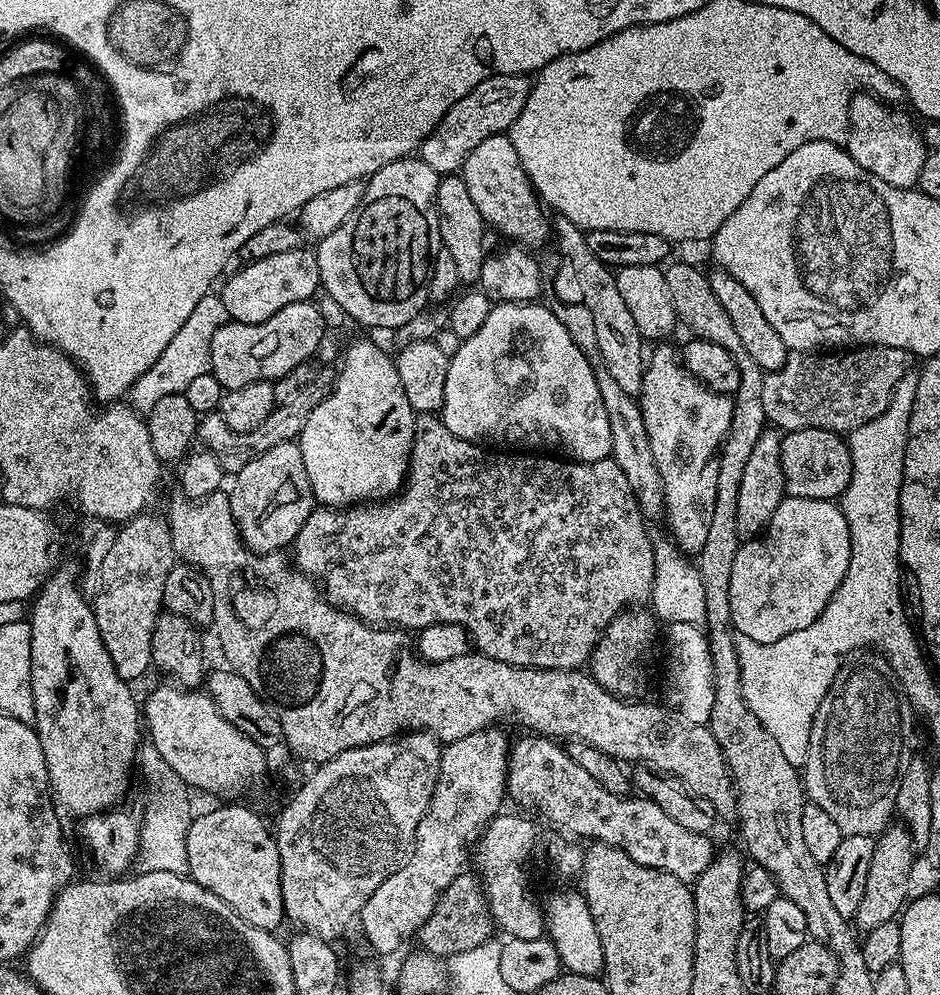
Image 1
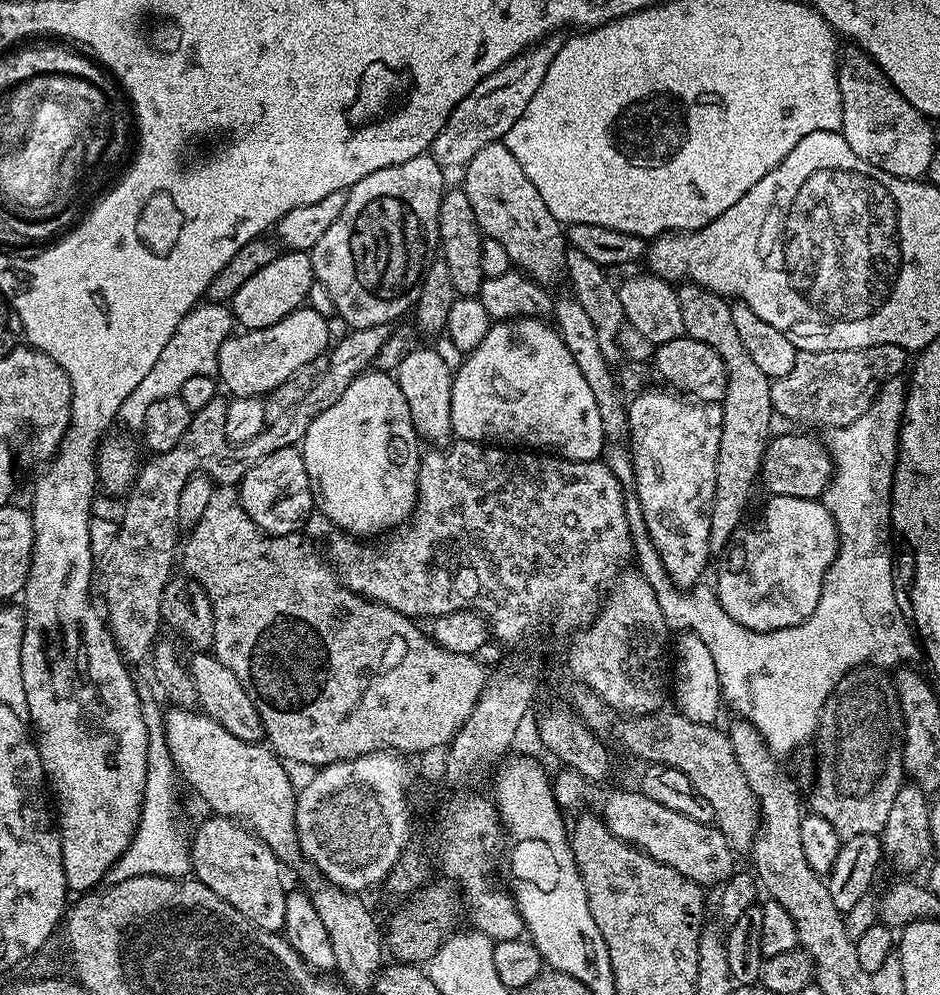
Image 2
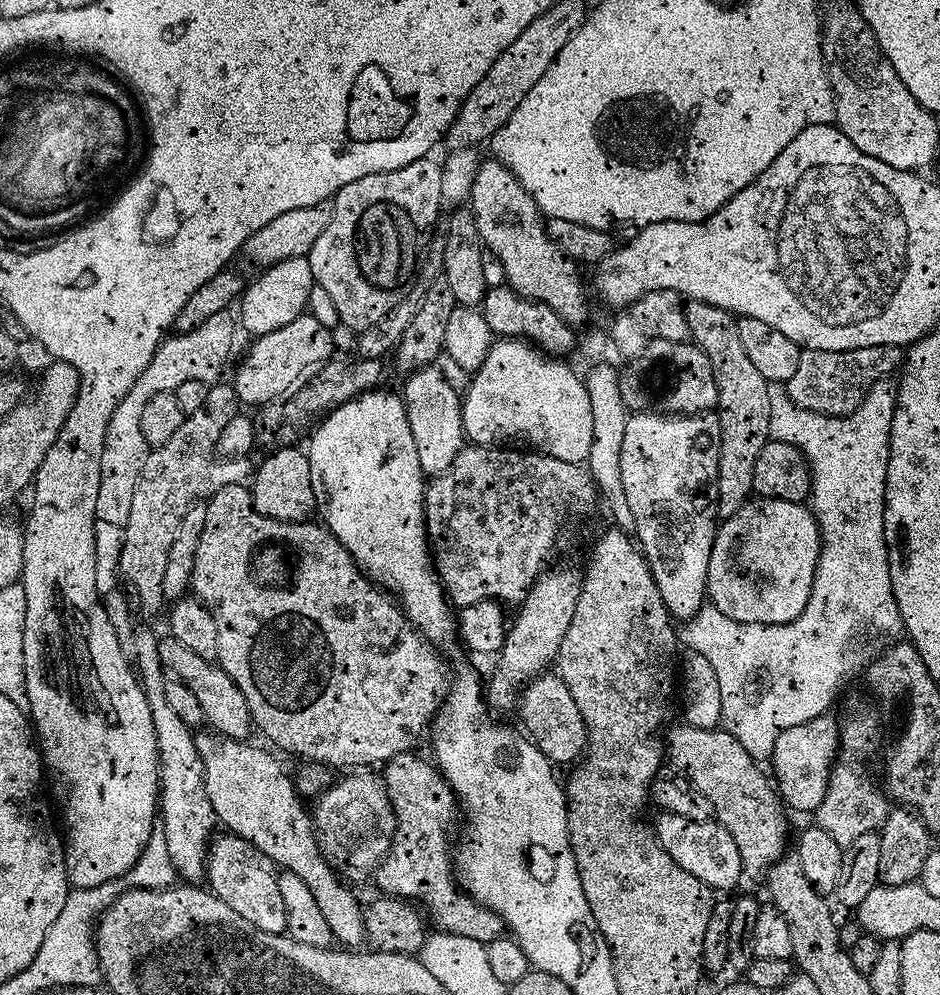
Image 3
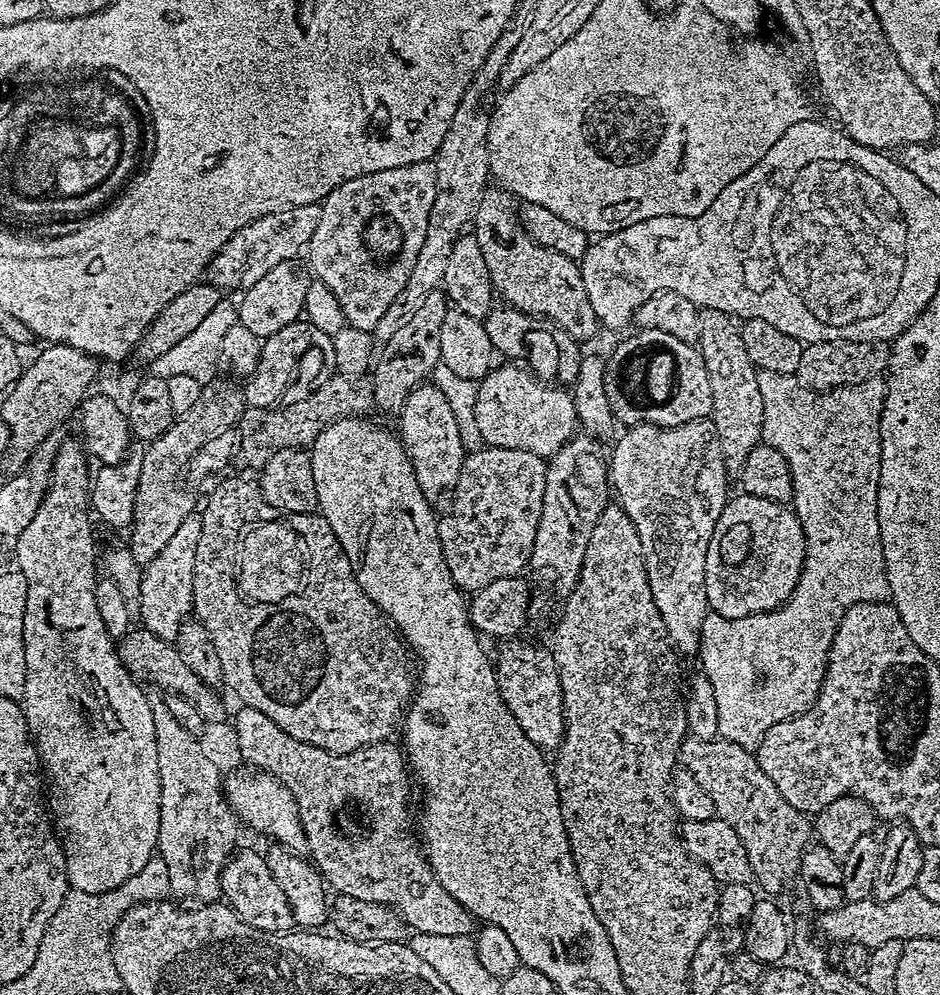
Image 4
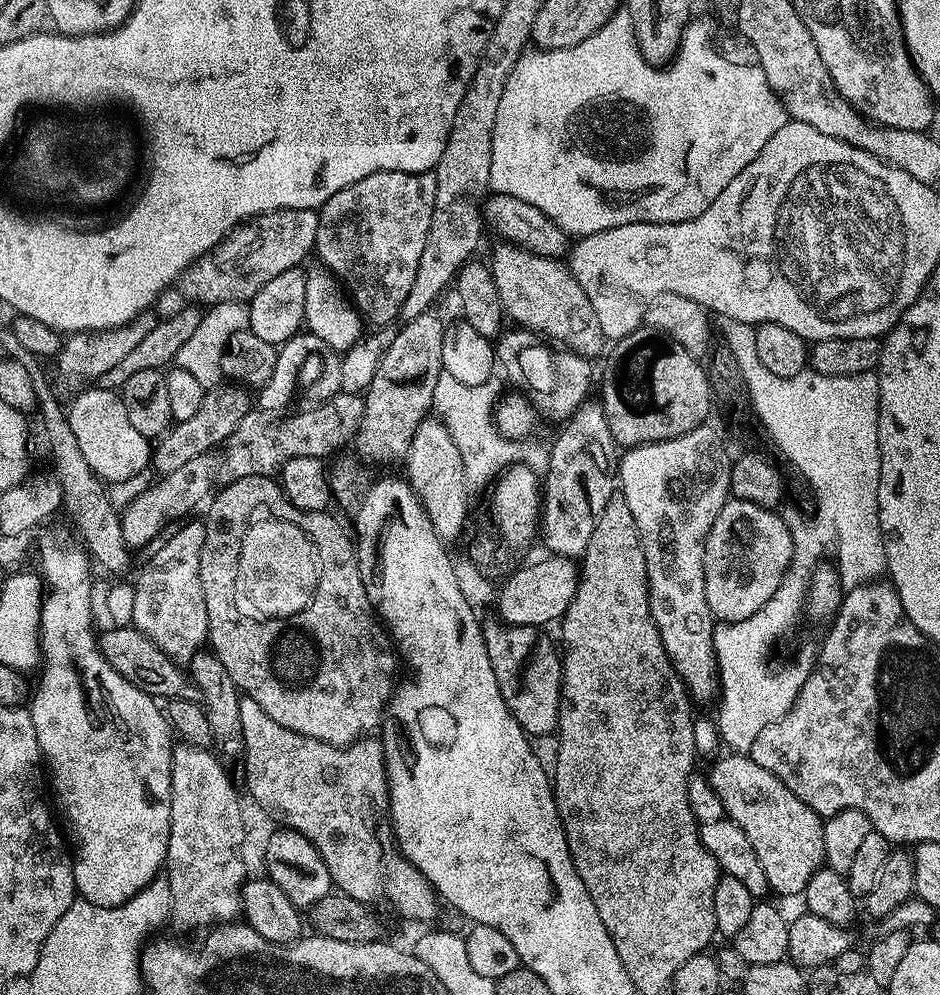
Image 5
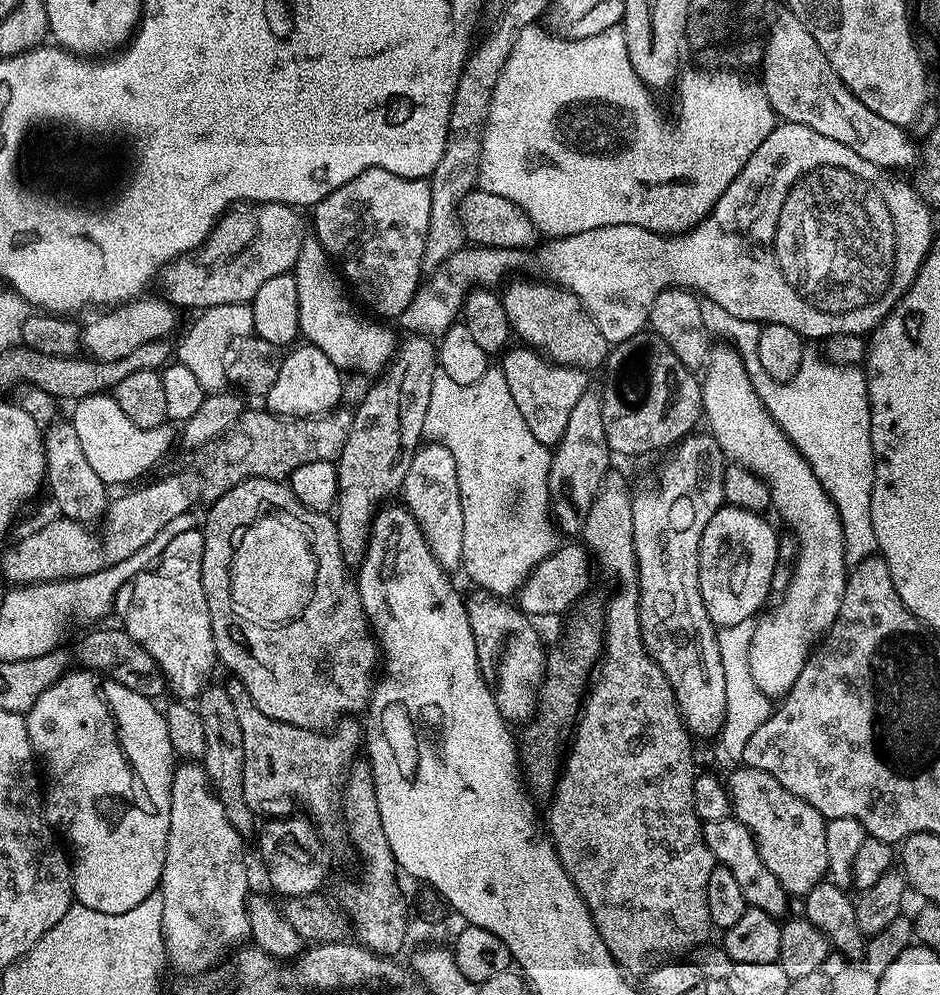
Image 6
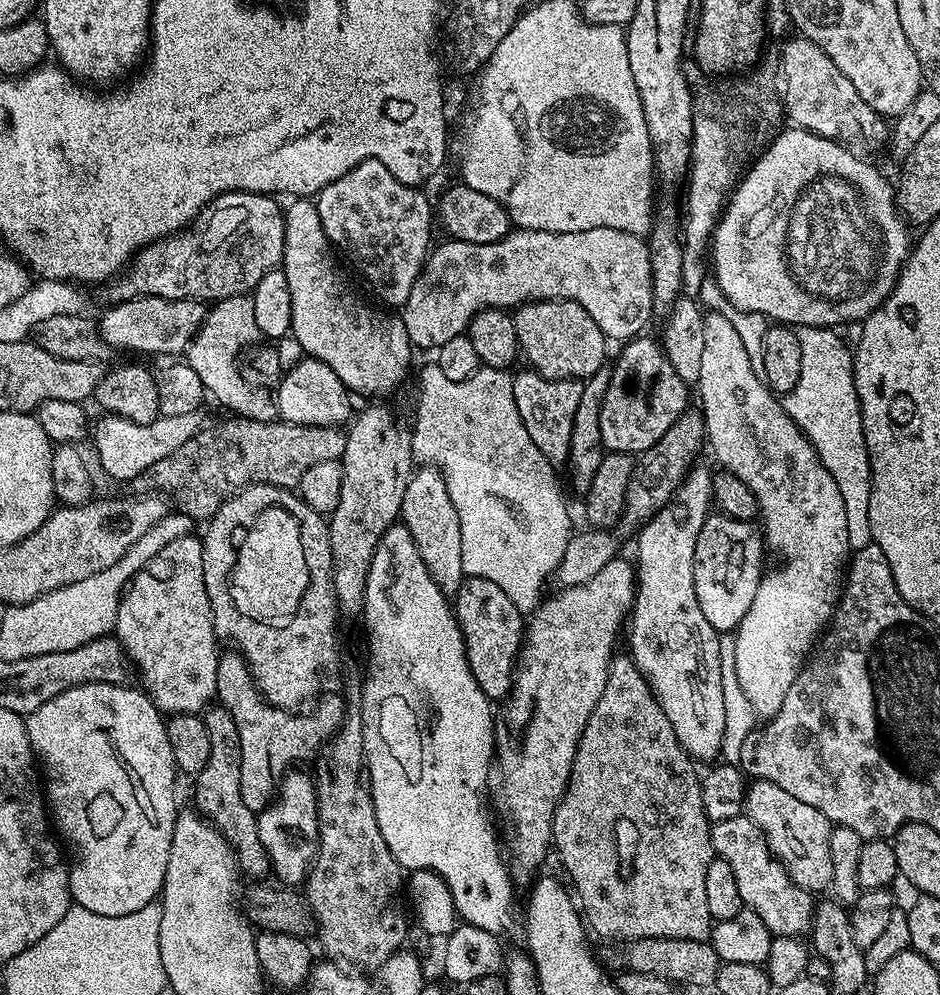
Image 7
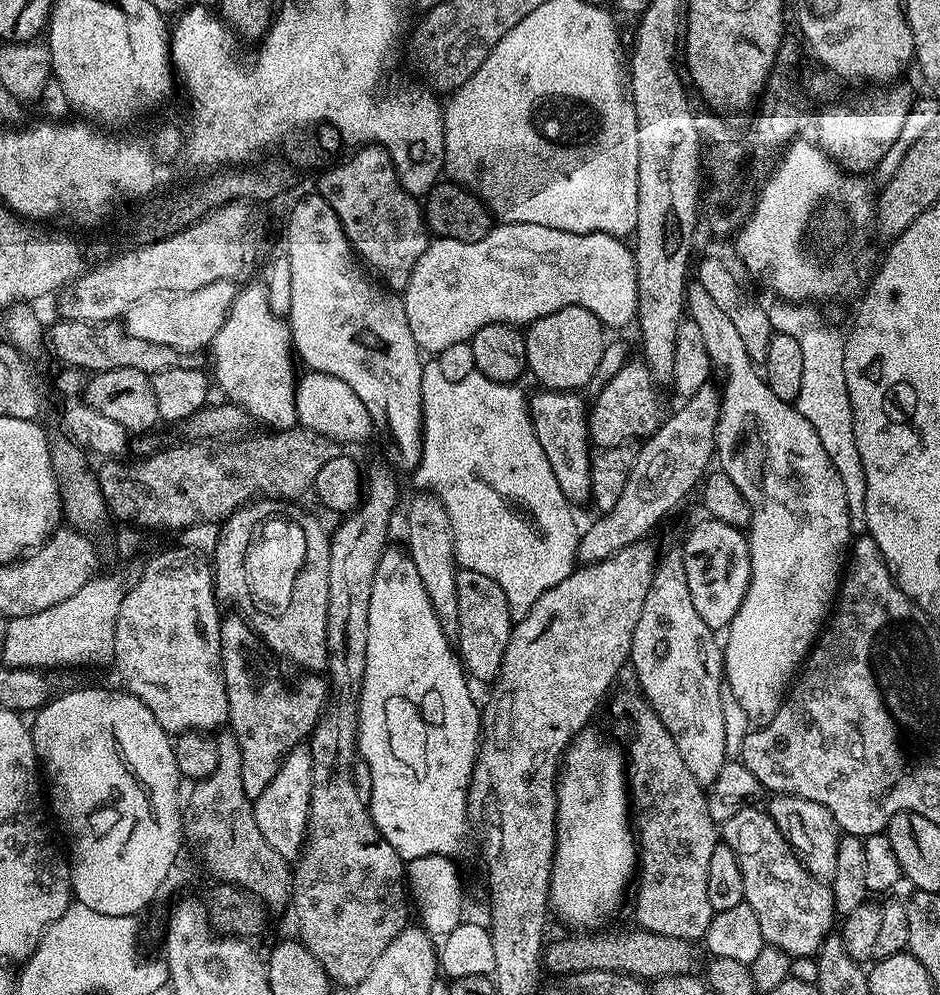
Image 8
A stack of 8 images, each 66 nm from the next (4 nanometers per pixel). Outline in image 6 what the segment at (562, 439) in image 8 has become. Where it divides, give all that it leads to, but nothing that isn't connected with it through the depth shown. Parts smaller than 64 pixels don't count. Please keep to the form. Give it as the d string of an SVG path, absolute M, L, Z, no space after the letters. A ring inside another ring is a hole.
M509 347L502 356L506 386L510 386L510 398L514 398L519 419L528 427L530 434L534 434L538 442L554 446L566 430L570 410L574 410L578 398L582 398L590 386L589 373L582 368L573 368L570 364L557 364L535 348L519 347Z

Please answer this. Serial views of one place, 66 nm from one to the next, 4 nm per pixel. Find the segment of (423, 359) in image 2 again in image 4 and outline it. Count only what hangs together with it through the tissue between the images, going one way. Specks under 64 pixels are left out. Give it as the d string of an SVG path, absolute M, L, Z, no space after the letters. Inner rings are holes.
M435 383L420 384L404 403L398 419L398 435L408 450L422 494L433 506L439 505L439 500L447 501L456 491L466 449L458 428L458 418L450 408L450 402L446 400L446 394L442 394L442 390L438 390Z

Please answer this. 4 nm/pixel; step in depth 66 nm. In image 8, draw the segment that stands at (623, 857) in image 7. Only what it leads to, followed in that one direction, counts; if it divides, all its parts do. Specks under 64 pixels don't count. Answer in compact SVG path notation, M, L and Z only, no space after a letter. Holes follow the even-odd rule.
M633 690L618 693L612 704L612 712L618 719L624 720L628 727L626 775L630 785L630 812L638 837L638 875L634 880L636 901L632 904L636 924L654 934L670 935L689 942L703 941L714 915L710 898L706 895L706 874L710 858L714 855L714 846L718 843L718 826L714 818L710 818L705 785L698 783L694 774L690 774L674 738L670 738L670 730L662 726L658 714L648 705L643 692Z

